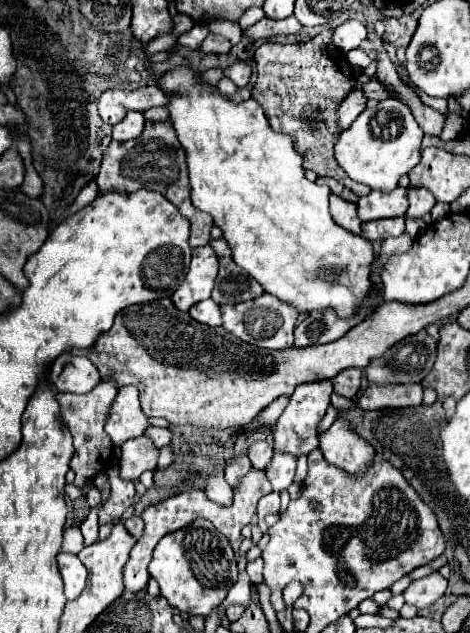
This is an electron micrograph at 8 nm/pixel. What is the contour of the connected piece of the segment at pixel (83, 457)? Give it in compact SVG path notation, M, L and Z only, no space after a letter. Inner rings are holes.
M100 382L92 392L88 394L56 394L60 406L62 406L62 420L68 426L68 430L74 436L74 458L70 468L76 472L76 486L84 486L88 480L92 480L96 474L108 468L112 460L112 440L104 432L104 422L108 416L108 408L118 392L118 386L114 382Z

